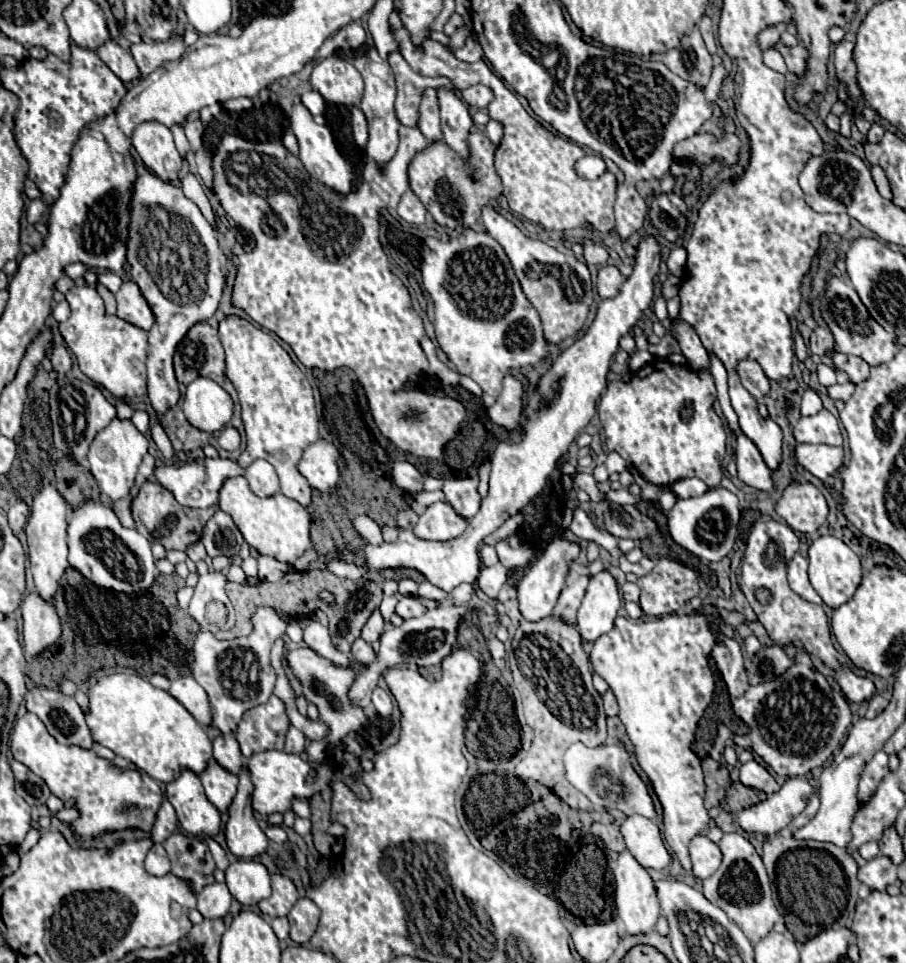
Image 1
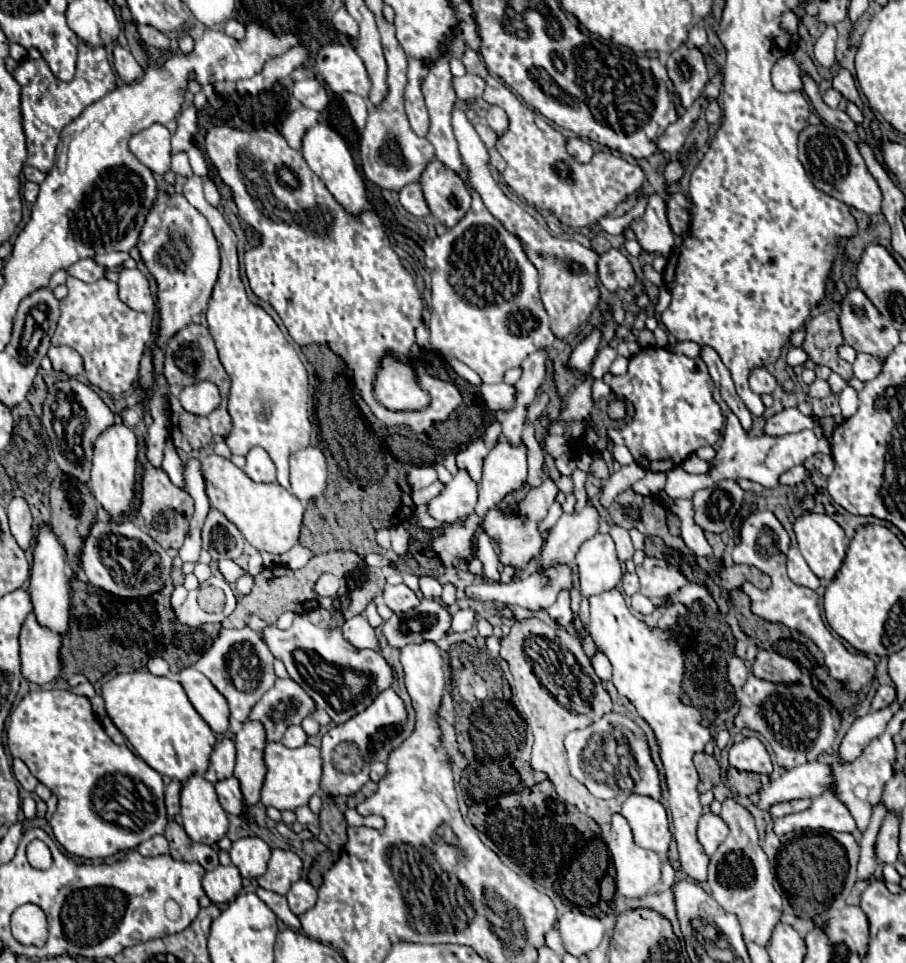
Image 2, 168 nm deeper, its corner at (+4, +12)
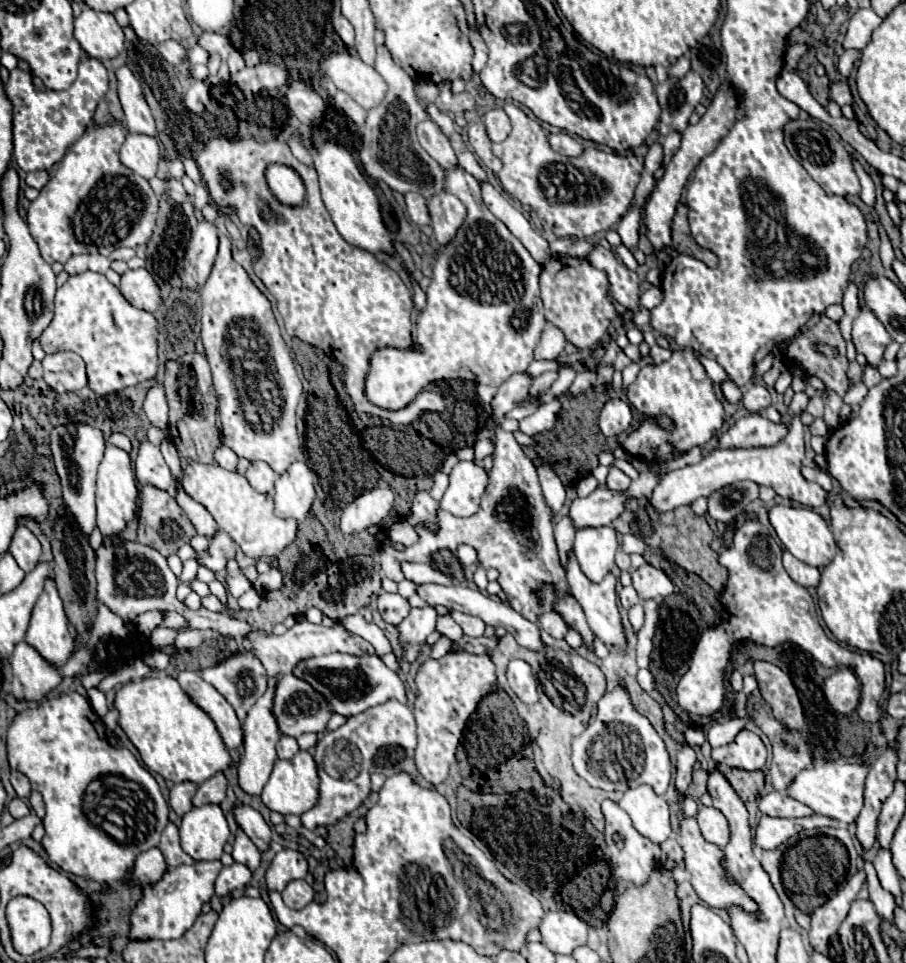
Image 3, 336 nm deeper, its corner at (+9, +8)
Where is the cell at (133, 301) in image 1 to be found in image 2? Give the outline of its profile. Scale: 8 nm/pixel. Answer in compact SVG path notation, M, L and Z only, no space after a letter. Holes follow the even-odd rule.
M125 268L119 274L119 298L127 306L131 306L133 310L139 310L139 312L151 314L155 308L153 298L151 298L151 290L149 290L149 280L137 268L133 268L133 270Z

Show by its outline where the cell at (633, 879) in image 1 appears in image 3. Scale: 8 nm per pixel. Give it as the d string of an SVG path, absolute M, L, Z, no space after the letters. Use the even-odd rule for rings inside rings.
M604 800L602 802L602 812L606 816L606 830L604 830L604 838L606 838L606 846L610 850L610 868L612 868L612 876L616 880L624 880L626 884L634 884L634 886L642 886L648 882L650 874L658 868L658 856L660 856L660 848L656 844L652 844L650 840L646 840L644 836L640 836L634 826L630 816L612 800Z

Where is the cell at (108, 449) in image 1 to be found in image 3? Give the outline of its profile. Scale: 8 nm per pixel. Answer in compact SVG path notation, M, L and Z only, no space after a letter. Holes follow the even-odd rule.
M106 444L104 458L98 466L98 480L96 480L96 508L98 508L98 528L104 536L120 534L126 528L126 522L134 516L136 508L136 482L134 482L134 472L132 472L132 462L130 454L118 446Z

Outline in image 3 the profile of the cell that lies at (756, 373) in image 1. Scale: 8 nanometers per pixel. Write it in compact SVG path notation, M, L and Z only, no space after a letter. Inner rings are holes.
M748 384L744 388L744 398L742 404L746 406L748 412L762 412L770 404L770 392L762 384Z

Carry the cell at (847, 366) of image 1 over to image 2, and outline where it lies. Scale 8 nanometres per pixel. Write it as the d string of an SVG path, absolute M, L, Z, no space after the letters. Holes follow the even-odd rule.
M857 354L857 360L853 362L855 378L859 378L863 382L877 378L879 372L881 372L881 368L883 368L883 364L877 358L869 356L869 354Z

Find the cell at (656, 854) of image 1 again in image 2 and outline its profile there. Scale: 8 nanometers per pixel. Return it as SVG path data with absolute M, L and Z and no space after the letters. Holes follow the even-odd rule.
M631 794L625 800L621 814L631 824L635 844L655 850L659 856L663 856L667 852L673 836L669 830L665 806L659 800L653 800L651 796Z

